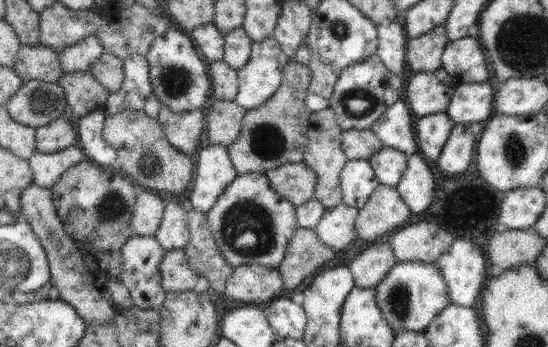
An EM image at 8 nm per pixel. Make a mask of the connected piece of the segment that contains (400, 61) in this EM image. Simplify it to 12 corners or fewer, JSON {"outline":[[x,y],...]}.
{"outline":[[401,19],[376,25],[377,55],[401,75],[406,65],[406,35]]}

